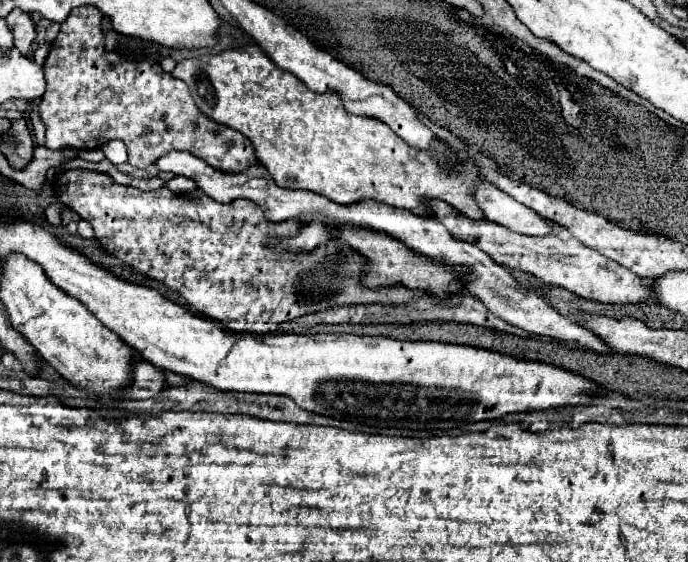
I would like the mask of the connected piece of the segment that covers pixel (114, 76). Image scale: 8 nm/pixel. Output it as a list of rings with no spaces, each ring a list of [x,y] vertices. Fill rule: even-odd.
[[[79,7],[77,11],[71,11],[69,17],[61,23],[61,31],[51,45],[51,51],[43,65],[47,91],[39,103],[39,115],[47,127],[45,147],[53,151],[97,149],[113,139],[121,139],[127,147],[129,163],[139,169],[145,169],[147,165],[157,161],[161,155],[173,149],[187,151],[203,159],[207,165],[227,173],[239,173],[251,165],[257,165],[257,157],[253,153],[253,147],[249,145],[249,139],[227,125],[215,123],[205,113],[201,115],[201,111],[193,103],[189,87],[183,81],[175,79],[173,75],[165,73],[159,67],[159,63],[155,65],[151,61],[133,63],[123,59],[117,53],[105,51],[101,21],[103,17],[95,7]]]

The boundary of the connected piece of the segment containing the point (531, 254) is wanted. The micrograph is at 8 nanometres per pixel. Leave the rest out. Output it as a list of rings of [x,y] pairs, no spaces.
[[[431,201],[429,207],[433,209],[433,217],[447,227],[447,231],[457,237],[459,241],[467,241],[481,251],[485,251],[495,263],[519,269],[523,273],[529,273],[543,283],[563,287],[583,299],[599,301],[599,303],[611,303],[611,305],[639,305],[639,303],[651,303],[655,301],[653,289],[649,285],[643,285],[643,279],[629,271],[627,267],[615,263],[613,259],[607,259],[605,255],[585,247],[577,239],[559,239],[555,235],[547,237],[529,237],[515,233],[507,227],[501,227],[491,221],[473,221],[459,211],[455,211],[451,205],[443,201]]]

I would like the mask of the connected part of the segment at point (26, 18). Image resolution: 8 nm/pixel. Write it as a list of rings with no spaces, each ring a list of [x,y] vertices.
[[[13,9],[5,21],[7,21],[7,27],[11,29],[11,33],[15,37],[15,47],[23,55],[29,55],[31,43],[35,39],[35,23],[33,23],[31,15],[21,11],[21,9]]]

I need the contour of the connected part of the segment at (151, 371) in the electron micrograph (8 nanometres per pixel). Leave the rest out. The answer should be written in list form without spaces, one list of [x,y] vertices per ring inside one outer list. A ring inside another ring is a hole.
[[[135,363],[133,365],[133,387],[129,387],[129,391],[125,389],[125,397],[127,399],[151,399],[157,397],[157,393],[161,393],[163,389],[167,389],[167,379],[163,375],[161,369],[157,369],[151,363]]]

